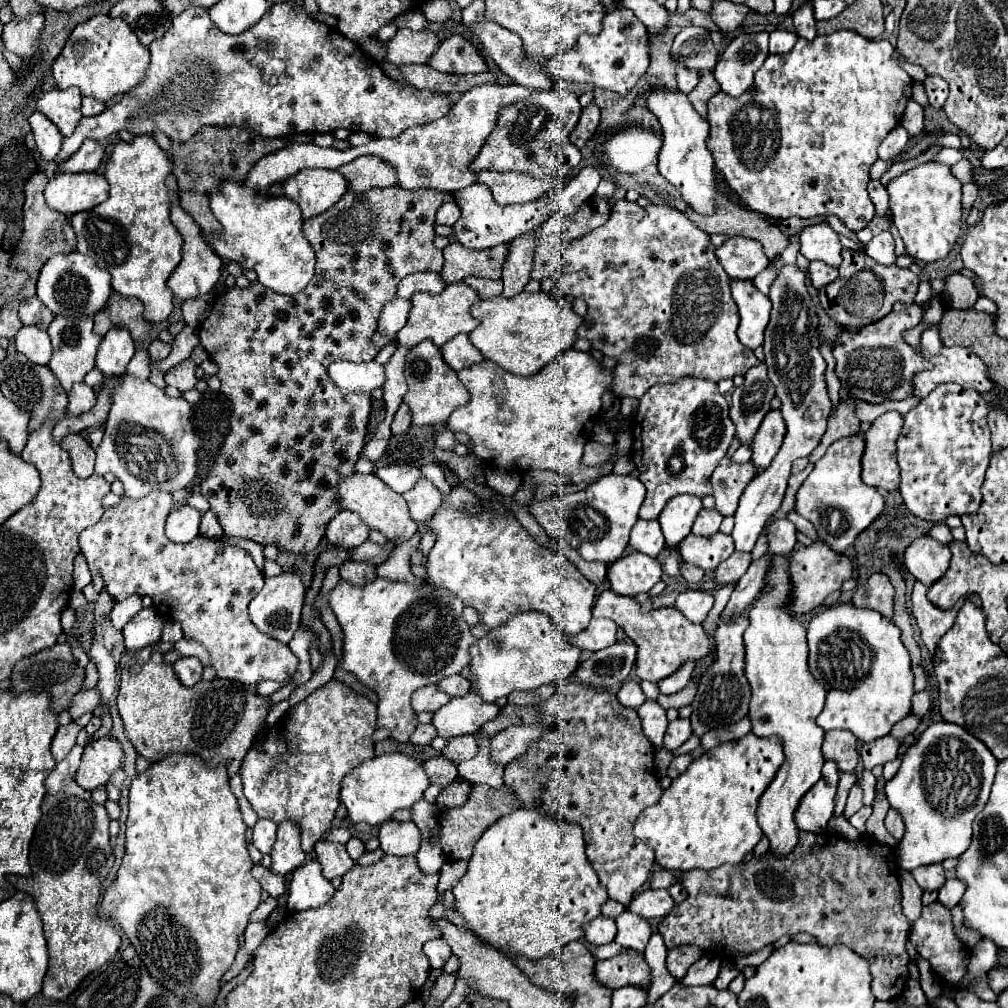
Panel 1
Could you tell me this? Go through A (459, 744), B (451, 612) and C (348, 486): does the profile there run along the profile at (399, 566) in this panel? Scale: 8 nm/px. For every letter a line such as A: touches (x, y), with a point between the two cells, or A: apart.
A: apart
B: touches (403, 581)
C: touches (407, 540)

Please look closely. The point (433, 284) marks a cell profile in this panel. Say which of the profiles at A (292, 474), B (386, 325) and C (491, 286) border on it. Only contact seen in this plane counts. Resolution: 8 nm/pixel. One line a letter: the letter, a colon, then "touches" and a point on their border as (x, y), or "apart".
A: touches (413, 273)
B: touches (402, 297)
C: apart

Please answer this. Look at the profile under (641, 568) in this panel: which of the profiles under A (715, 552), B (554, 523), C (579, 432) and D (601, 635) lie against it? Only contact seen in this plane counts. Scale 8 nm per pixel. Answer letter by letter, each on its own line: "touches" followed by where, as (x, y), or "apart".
A: apart
B: touches (614, 560)
C: apart
D: apart

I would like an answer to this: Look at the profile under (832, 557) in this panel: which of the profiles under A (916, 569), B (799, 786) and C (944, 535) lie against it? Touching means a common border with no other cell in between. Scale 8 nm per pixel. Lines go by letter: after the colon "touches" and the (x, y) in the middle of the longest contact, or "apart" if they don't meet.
A: apart
B: touches (792, 586)
C: apart

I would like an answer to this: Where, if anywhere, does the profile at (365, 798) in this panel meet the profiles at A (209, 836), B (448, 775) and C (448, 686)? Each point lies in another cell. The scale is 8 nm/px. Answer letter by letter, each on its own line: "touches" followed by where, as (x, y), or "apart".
A: apart
B: touches (426, 774)
C: apart

